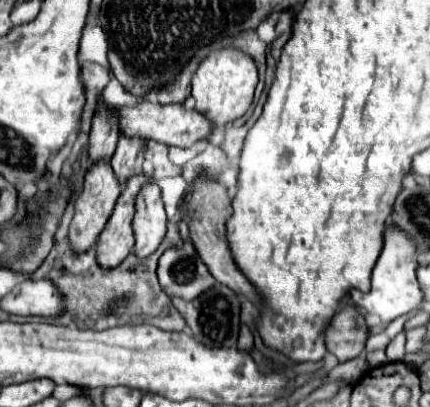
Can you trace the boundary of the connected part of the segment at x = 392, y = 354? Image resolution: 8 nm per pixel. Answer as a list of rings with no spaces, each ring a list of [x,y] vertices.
[[[405,326],[405,330],[389,344],[389,360],[403,360],[405,358],[405,332],[409,330],[409,326]]]

